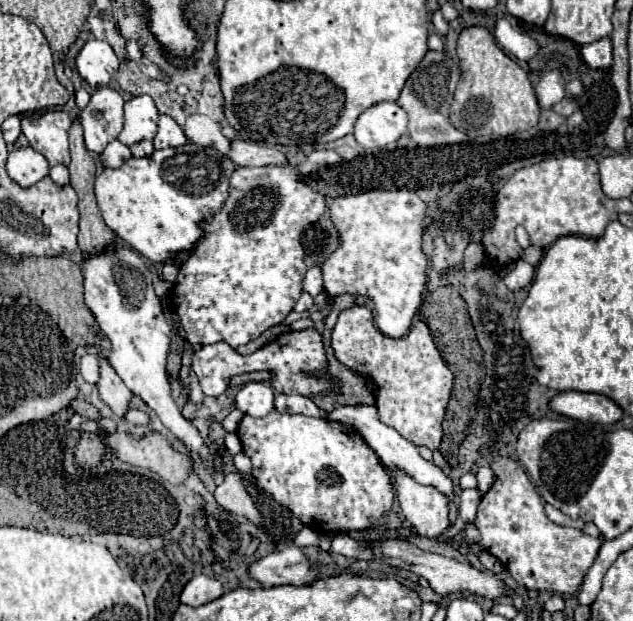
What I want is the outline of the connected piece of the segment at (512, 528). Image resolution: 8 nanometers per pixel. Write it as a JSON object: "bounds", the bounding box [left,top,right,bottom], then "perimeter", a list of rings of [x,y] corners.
{"bounds":[475,456,601,594],"perimeter":[[[509,456],[491,460],[493,484],[483,494],[475,524],[481,530],[481,546],[493,554],[511,578],[527,590],[551,590],[555,594],[575,594],[587,568],[597,558],[601,540],[577,528],[563,528],[551,522],[543,510],[543,498],[535,492],[525,470]]]}

